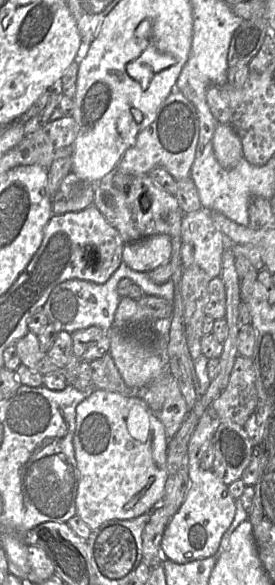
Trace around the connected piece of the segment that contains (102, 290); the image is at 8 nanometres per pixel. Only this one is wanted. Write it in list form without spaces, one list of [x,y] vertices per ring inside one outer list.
[[[122,262],[118,269],[103,284],[81,279],[69,279],[60,283],[51,291],[42,307],[42,311],[46,314],[49,324],[52,324],[57,331],[73,333],[76,330],[90,326],[109,331],[113,328],[115,312],[121,298],[117,292],[117,286],[122,278],[131,279],[134,284],[142,289],[144,295],[162,297],[173,303],[174,283],[172,279],[163,284],[156,284],[151,280],[149,272],[132,270]]]

